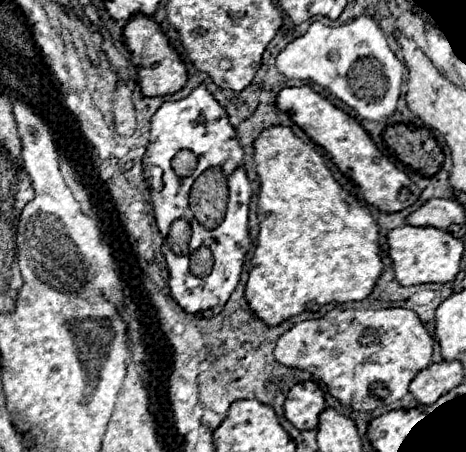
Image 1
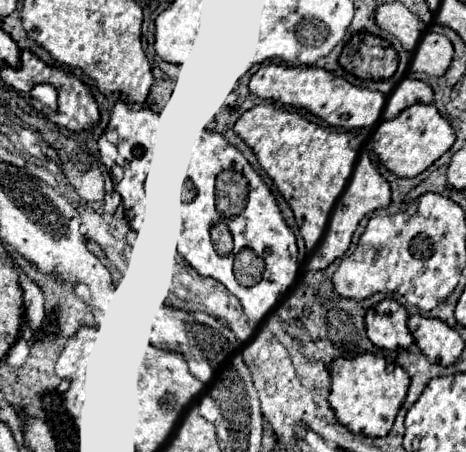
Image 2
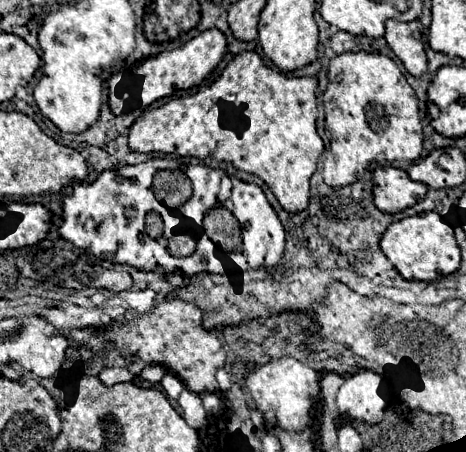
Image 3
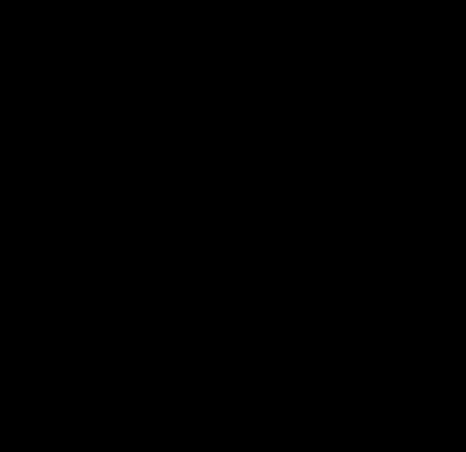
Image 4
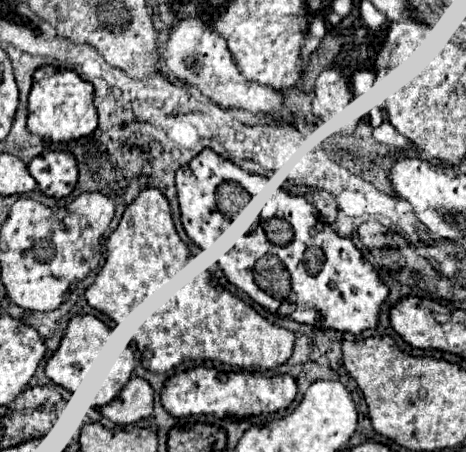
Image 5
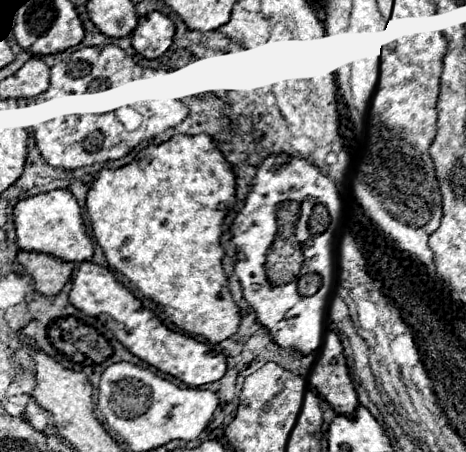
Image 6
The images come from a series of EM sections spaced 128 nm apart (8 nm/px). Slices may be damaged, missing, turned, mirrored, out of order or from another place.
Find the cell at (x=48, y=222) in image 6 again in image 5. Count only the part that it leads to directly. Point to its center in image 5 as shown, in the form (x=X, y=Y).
(x=87, y=357)

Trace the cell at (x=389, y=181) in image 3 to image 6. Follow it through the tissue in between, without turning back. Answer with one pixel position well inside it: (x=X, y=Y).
(x=155, y=34)

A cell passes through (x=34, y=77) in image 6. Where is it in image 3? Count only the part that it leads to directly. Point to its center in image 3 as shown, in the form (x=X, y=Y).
(x=404, y=39)

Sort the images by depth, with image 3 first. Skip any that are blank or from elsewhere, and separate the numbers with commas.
3, 5, 2, 1, 6

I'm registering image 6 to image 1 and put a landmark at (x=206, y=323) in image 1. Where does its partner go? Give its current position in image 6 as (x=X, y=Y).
(x=276, y=156)

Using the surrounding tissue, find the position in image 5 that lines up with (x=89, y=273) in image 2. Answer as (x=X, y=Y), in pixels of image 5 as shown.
(x=352, y=146)

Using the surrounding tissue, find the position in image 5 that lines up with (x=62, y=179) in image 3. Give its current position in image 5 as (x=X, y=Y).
(x=373, y=355)

